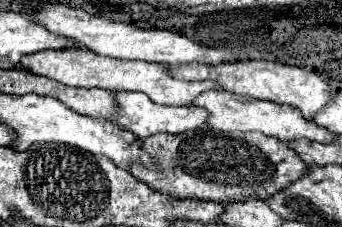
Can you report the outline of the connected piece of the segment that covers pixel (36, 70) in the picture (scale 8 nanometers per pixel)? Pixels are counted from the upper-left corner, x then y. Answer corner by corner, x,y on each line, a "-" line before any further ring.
69,47
69,49
51,49
51,51
39,51
33,55
25,55
19,63
33,75
43,75
53,81
71,85
71,87
101,87
107,91
141,91
149,95
153,103
159,105
191,105
191,101
209,89
217,89
215,81
179,81
173,79
163,65
147,63
147,61
121,61
111,57
95,55
93,51
81,49
81,47

